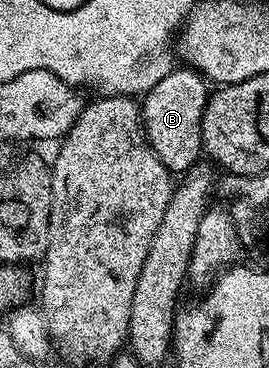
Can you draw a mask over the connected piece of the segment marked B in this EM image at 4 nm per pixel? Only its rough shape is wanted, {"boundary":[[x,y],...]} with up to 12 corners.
{"boundary":[[173,68],[143,94],[148,144],[173,175],[201,160],[209,82]]}

